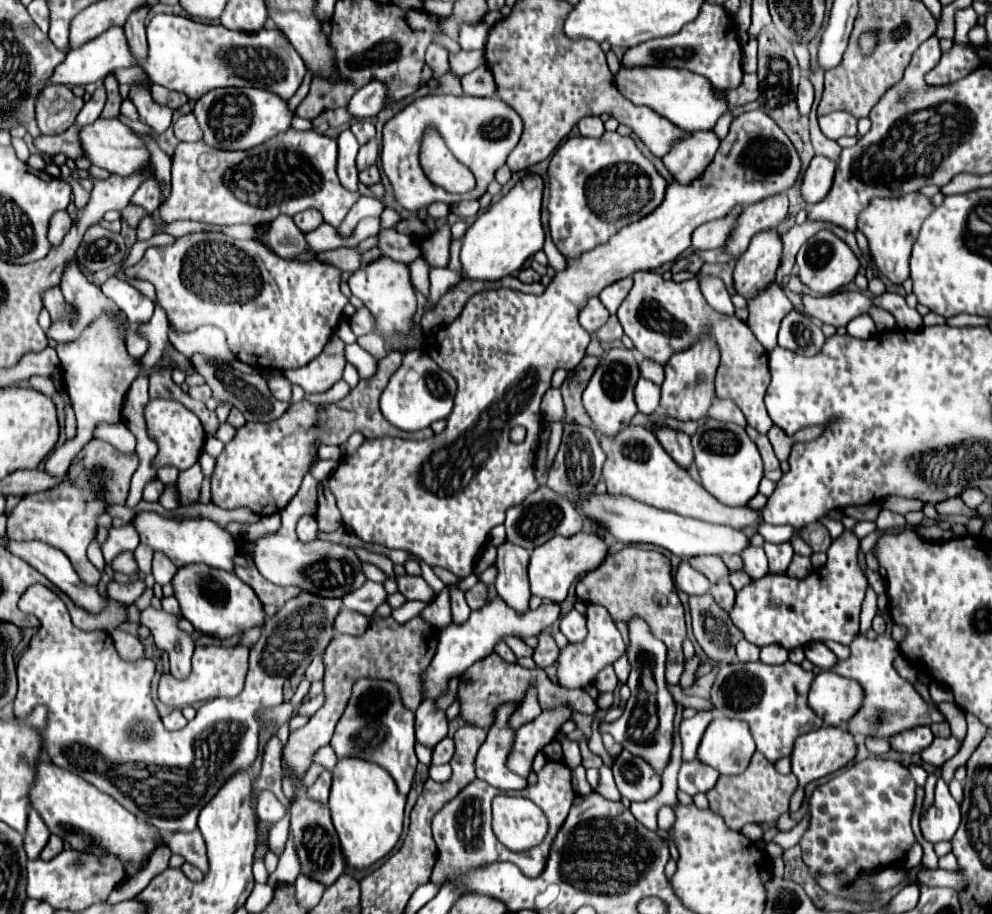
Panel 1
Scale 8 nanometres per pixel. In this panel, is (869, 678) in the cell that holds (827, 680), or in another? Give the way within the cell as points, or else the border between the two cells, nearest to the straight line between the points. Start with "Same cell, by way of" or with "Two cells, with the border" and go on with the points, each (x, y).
Two cells, with the border (831, 670), (843, 677), (855, 679), (862, 687), (862, 707), (858, 708), (858, 713), (851, 719)

